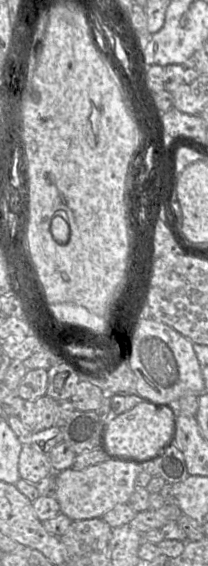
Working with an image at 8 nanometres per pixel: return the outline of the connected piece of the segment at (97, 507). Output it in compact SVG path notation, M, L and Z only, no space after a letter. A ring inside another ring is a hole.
M104 461L83 470L73 467L56 473L56 500L60 513L72 521L102 518L116 505L128 503L136 489L136 479L142 466L131 463Z

